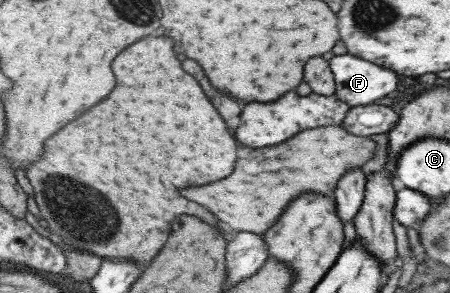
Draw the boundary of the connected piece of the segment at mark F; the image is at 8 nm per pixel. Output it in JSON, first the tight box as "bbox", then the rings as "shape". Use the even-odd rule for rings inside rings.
{"bbox":[330,53,396,107],"shape":[[[344,53],[330,60],[335,97],[349,107],[361,107],[386,102],[396,88],[396,74],[367,60]]]}

